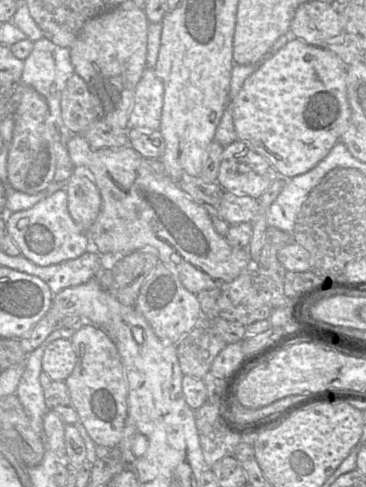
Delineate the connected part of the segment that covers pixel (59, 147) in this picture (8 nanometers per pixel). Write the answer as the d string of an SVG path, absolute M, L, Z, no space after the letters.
M45 37L33 42L33 50L26 59L23 60L24 67L19 86L31 86L42 95L48 105L48 116L46 125L50 129L50 134L54 139L56 151L56 171L54 181L67 182L73 173L74 166L67 151L67 142L75 135L65 126L61 117L60 100L61 93L67 81L74 74L74 67L70 60L69 48L55 45Z

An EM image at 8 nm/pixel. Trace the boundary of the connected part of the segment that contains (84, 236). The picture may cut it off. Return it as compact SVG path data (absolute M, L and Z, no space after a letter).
M65 189L54 192L27 210L8 213L6 233L18 246L21 255L39 266L76 259L87 252L89 241L89 228L77 224L68 211Z

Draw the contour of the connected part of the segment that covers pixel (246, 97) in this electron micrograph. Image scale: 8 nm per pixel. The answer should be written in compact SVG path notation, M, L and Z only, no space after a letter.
M299 39L288 41L287 44L285 44L275 55L247 77L238 95L231 101L234 128L238 138L237 140L243 141L250 149L264 156L276 169L280 177L291 179L308 172L327 156L332 147L340 140L346 127L348 120L346 74L347 65L345 65L336 54L325 47L315 47Z

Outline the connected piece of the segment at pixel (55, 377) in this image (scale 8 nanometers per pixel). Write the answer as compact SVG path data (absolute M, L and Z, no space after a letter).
M59 338L45 349L42 370L52 381L65 381L76 365L76 355L71 340Z

